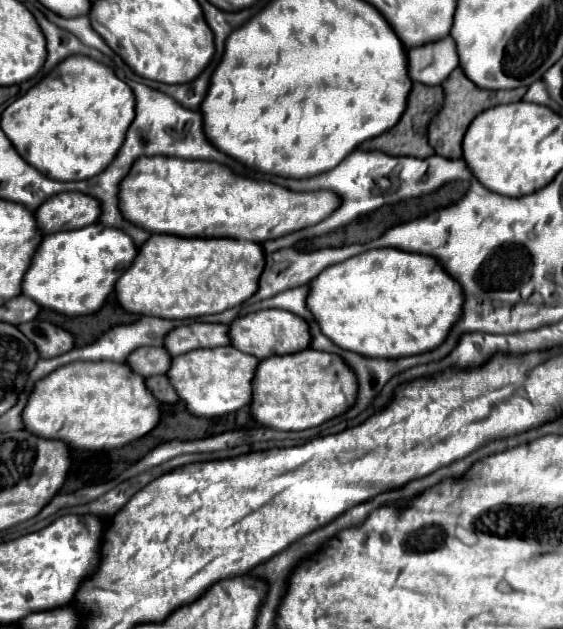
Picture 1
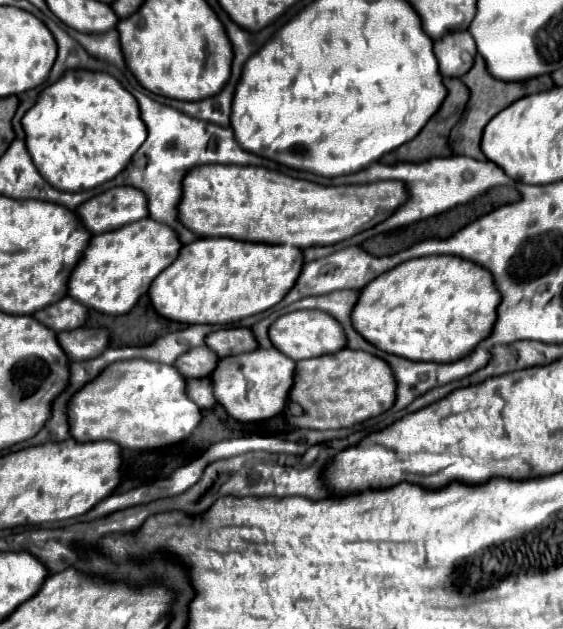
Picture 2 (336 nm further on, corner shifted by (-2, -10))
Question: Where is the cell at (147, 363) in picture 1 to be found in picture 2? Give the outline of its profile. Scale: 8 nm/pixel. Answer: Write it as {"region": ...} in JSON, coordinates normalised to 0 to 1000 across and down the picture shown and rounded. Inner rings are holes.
{"region":[[[357,550],[318,566],[311,585],[325,601],[364,601],[375,595],[375,585],[382,585],[382,572],[389,569],[371,553]]]}

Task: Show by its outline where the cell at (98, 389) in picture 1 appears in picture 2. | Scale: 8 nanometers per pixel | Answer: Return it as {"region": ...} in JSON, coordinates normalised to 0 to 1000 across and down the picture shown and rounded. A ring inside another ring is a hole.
{"region":[[[218,572],[187,585],[169,604],[133,623],[119,642],[119,668],[126,696],[140,703],[194,700],[222,715],[261,715],[314,706],[332,696],[357,668],[357,652],[332,633],[329,607],[307,582],[268,579],[265,572]]]}

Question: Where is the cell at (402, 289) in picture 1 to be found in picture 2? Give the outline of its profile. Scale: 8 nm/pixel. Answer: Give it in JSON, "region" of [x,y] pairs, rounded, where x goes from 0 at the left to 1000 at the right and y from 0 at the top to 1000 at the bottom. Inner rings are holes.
{"region":[[[751,407],[730,410],[673,436],[645,461],[638,461],[638,474],[623,493],[623,512],[655,547],[687,563],[737,576],[808,576],[829,566],[858,537],[872,531],[886,480],[890,471],[861,426],[812,407]]]}

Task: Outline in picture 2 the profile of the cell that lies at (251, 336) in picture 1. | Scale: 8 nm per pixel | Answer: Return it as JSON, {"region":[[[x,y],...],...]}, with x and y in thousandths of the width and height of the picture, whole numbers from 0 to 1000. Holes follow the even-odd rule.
{"region":[[[531,493],[531,496],[513,496],[499,506],[492,506],[478,521],[478,537],[499,563],[506,563],[510,569],[517,569],[524,576],[538,572],[538,569],[595,563],[606,553],[613,553],[609,521],[602,521],[602,515],[599,515],[599,509],[591,509],[591,502],[567,496],[567,493]]]}

